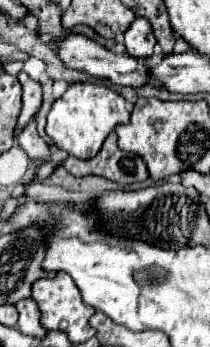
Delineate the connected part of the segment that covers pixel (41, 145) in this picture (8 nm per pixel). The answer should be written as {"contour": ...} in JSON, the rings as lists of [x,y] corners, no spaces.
{"contour":[[[30,121],[30,125],[18,135],[18,143],[20,143],[20,147],[26,151],[26,155],[28,155],[34,163],[42,165],[42,163],[50,161],[50,147],[48,147],[48,143],[38,135],[38,131],[36,131],[36,121]]]}

